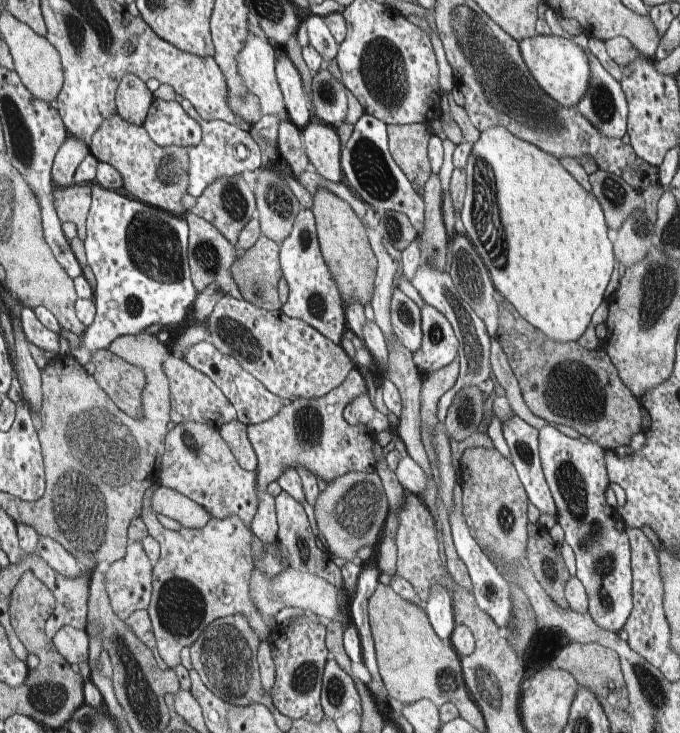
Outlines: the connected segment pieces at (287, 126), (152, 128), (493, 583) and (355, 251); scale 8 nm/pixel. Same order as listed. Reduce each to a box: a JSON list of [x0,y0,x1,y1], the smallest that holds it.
[[277,120,310,178],[143,99,202,147],[449,481,513,633],[311,183,378,306]]

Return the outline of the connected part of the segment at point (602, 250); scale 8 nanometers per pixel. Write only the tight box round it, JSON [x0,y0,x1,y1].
[461,125,616,341]

